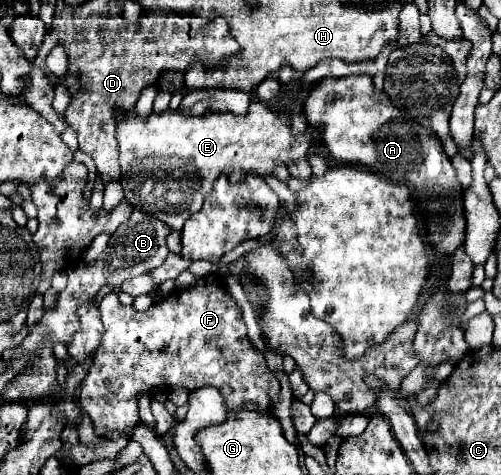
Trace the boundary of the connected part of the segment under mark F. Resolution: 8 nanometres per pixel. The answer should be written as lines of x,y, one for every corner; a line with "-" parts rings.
201,279
201,281
197,283
197,287
191,289
191,291
175,291
173,295
165,297
161,303
155,303
153,307
149,307
147,311
135,311
131,305
121,305
119,299
117,299
117,293
109,293
109,295
103,297
103,301
101,301
101,305
99,305
99,313
101,313
101,321
103,321
105,333
103,333
99,351
97,351
95,357
93,357
93,365
91,365
87,377
85,377
83,383
81,383
83,391
79,393
79,401
81,401
81,405
83,405
83,411
91,417
97,435
99,435
99,433
107,433
107,429
119,431
119,433
131,433
131,429
135,427
137,395
139,395
141,389
155,389
155,387
157,387
157,389
161,389
161,387
163,387
163,389
173,389
173,387
185,387
185,389
189,389
189,391
195,391
195,389
199,389
199,387
203,387
203,385
213,385
213,387
217,387
217,389
221,391
221,395
223,395
223,399
225,399
225,405
229,407
229,413
243,411
247,403
255,403
257,409
259,409
257,413
269,413
269,409
275,407
275,403
279,401
279,391
281,391
279,381
277,381
275,375
269,371
269,367
267,367
267,363
265,363
265,357
251,345
251,341
249,341
249,337
247,337
245,323
241,321
241,310
237,307
235,299
229,295
226,288
223,288
224,286
217,285
213,287
209,281
215,281
215,279

